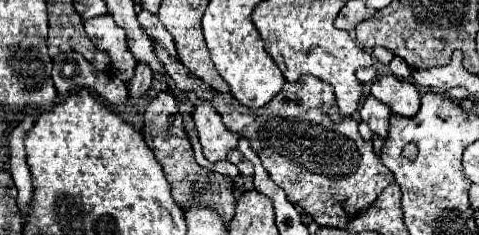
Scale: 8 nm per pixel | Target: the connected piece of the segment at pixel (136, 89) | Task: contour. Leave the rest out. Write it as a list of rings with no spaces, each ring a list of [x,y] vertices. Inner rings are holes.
[[[137,64],[137,70],[135,70],[133,80],[131,80],[131,82],[127,82],[129,96],[131,96],[133,100],[141,98],[141,96],[147,92],[147,88],[151,86],[151,78],[153,78],[151,68],[147,68],[145,64]]]

